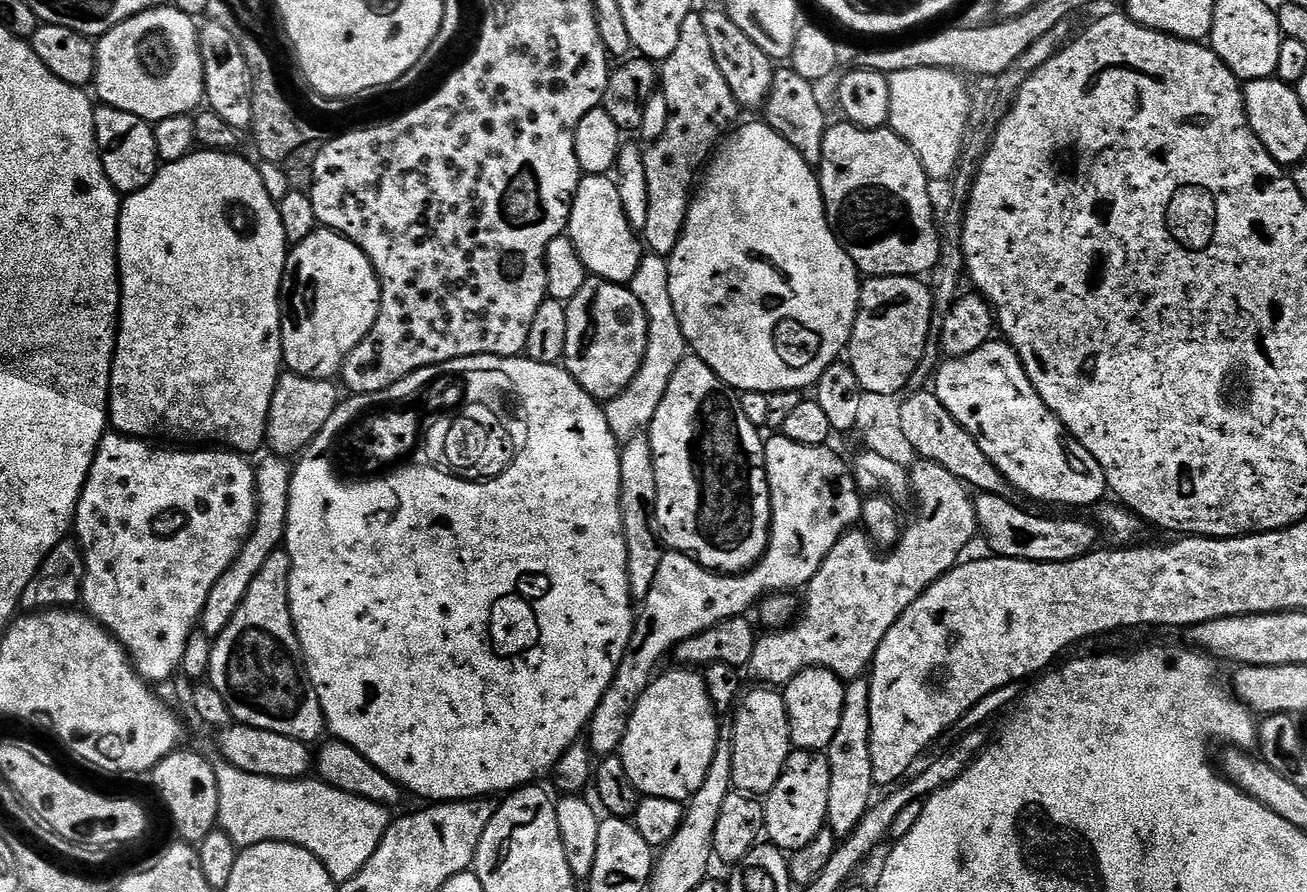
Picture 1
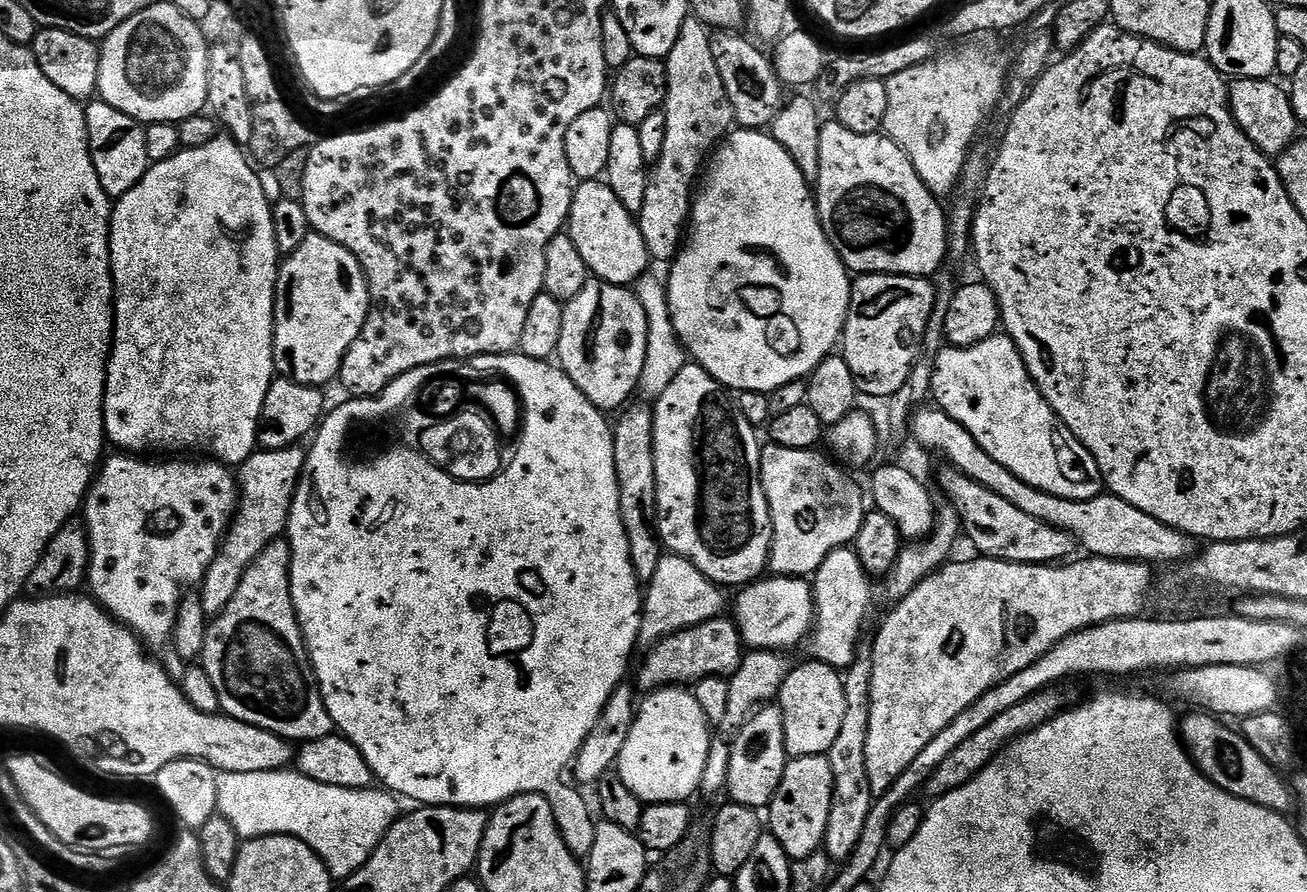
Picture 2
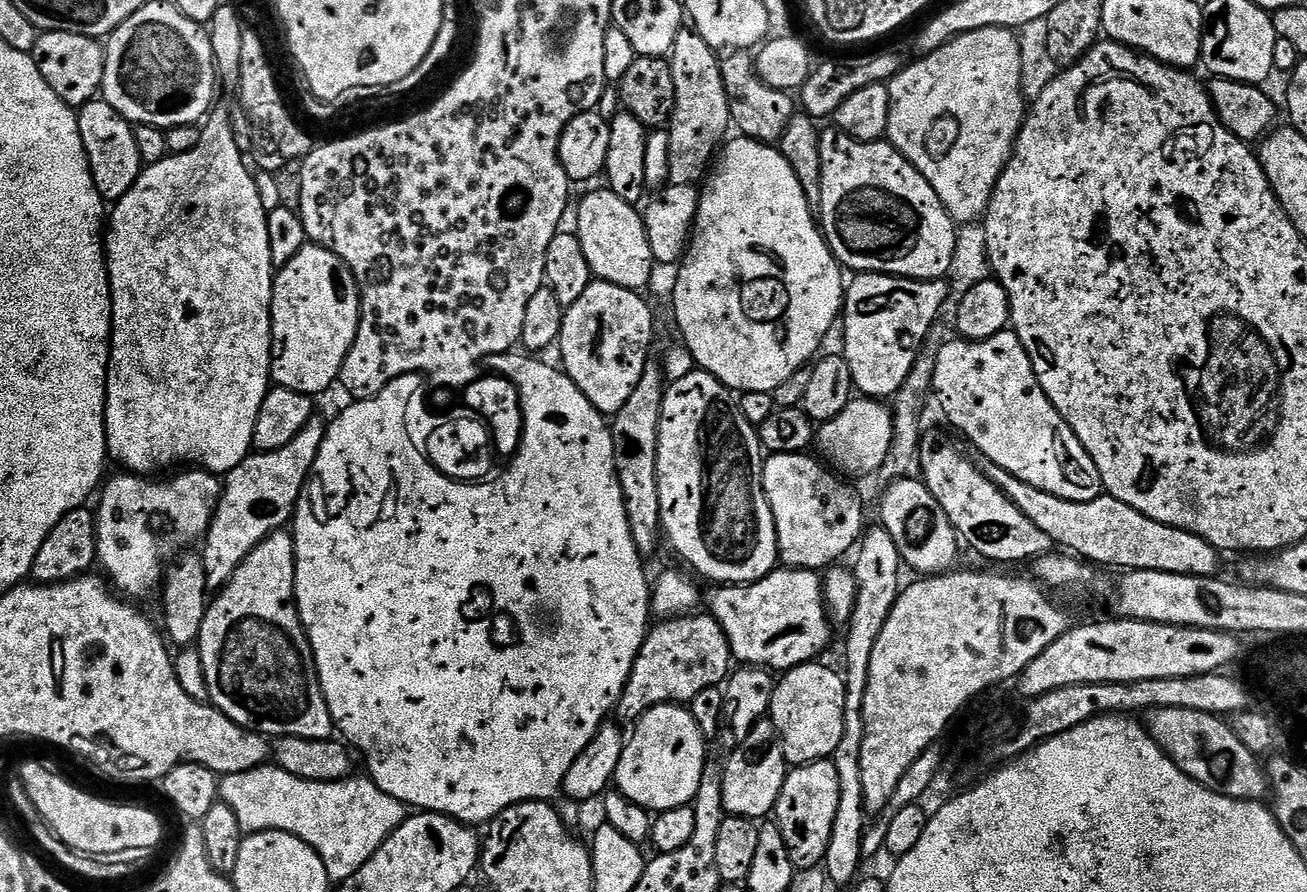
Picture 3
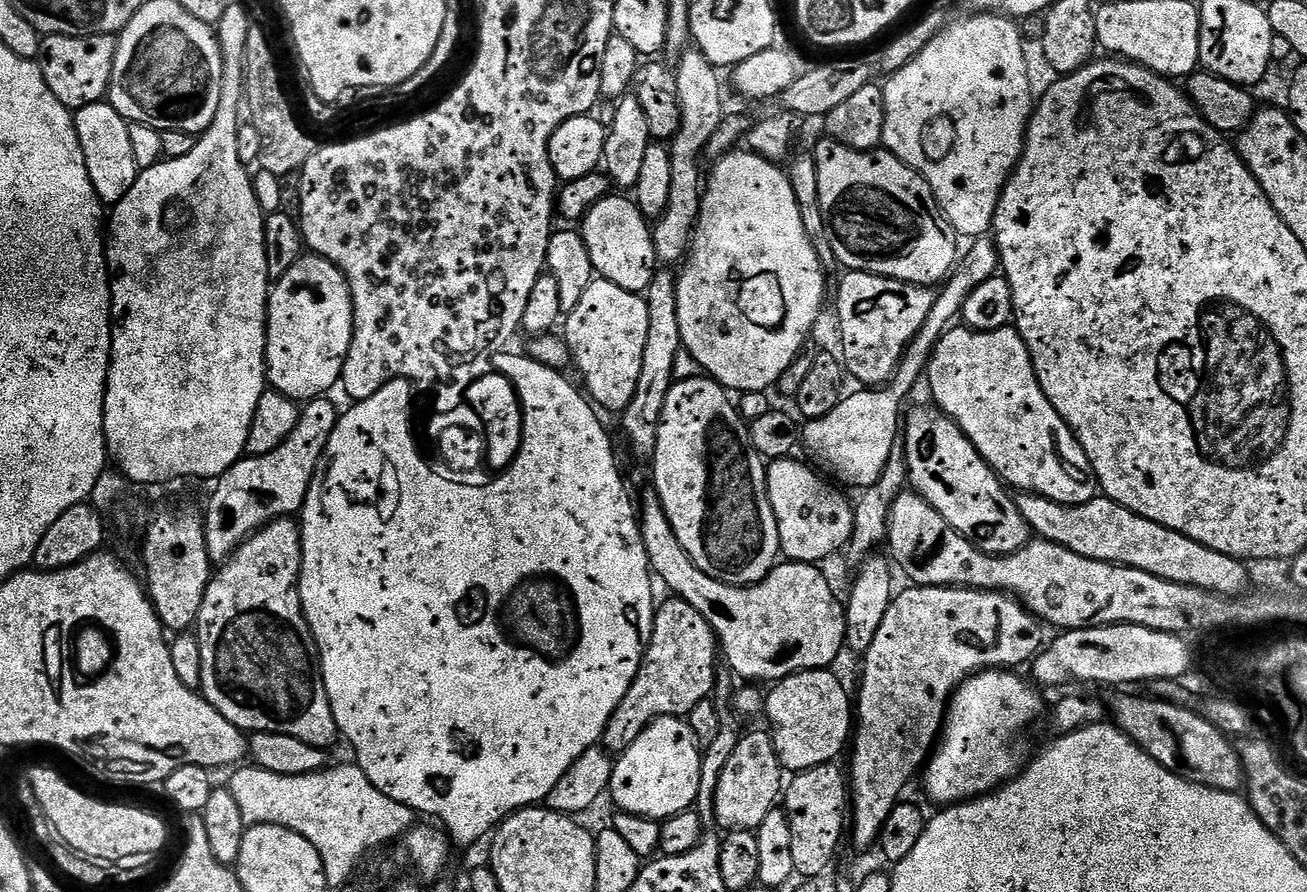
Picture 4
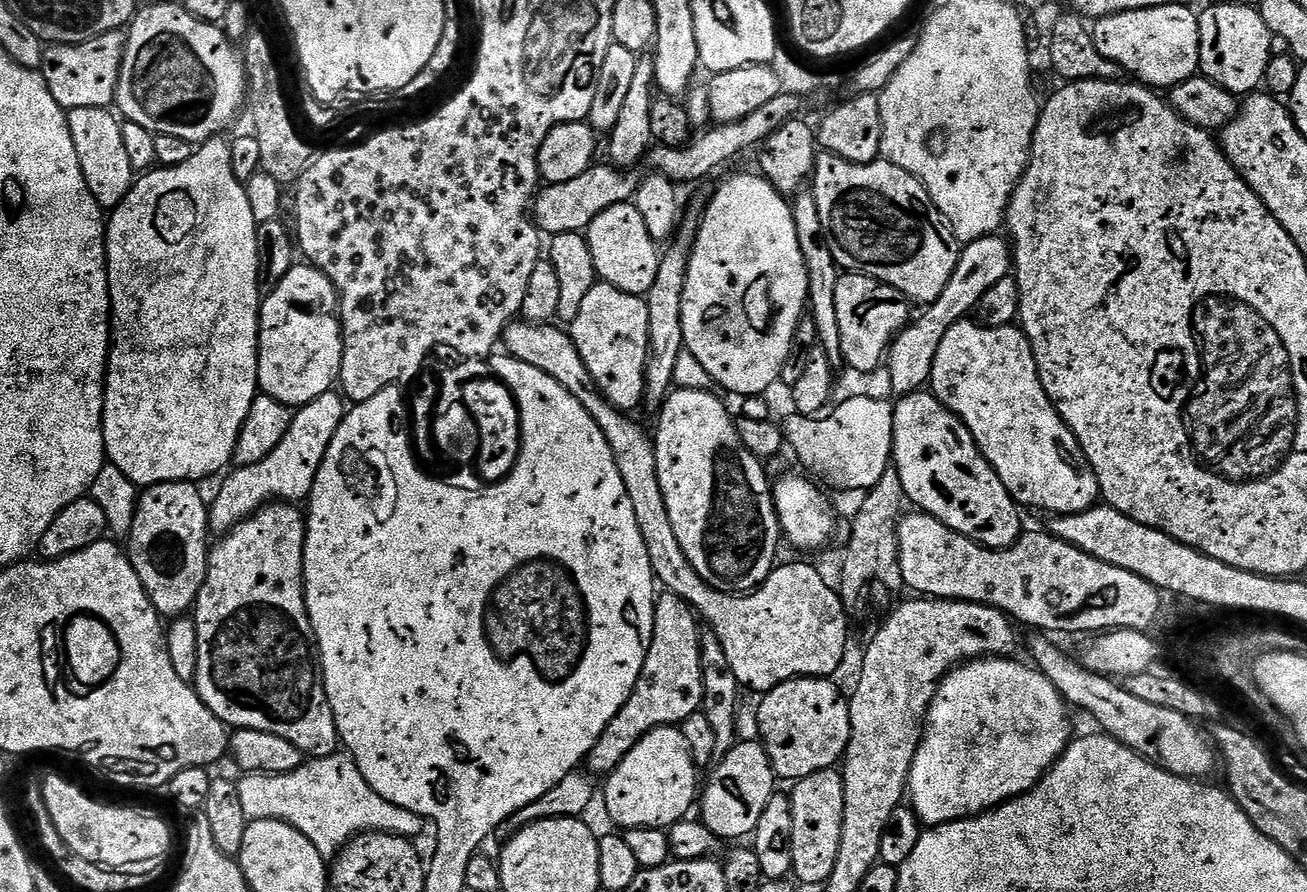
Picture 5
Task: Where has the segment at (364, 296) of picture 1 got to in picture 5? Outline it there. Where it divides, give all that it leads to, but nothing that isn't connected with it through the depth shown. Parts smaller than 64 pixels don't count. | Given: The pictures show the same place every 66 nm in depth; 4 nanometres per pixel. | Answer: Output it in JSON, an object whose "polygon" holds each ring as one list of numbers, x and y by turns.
{"polygon":[[296,262,290,271,278,282,278,286,272,292,263,297,260,306,260,341,258,342,258,382,260,383,259,391,265,396,277,400,293,410,301,408,304,404,314,402,322,394,333,391,337,387,340,379,340,367,342,366,342,354,344,353,344,333,340,326,338,315,338,297,336,288,330,282,328,275,322,270,312,267,307,262]]}

